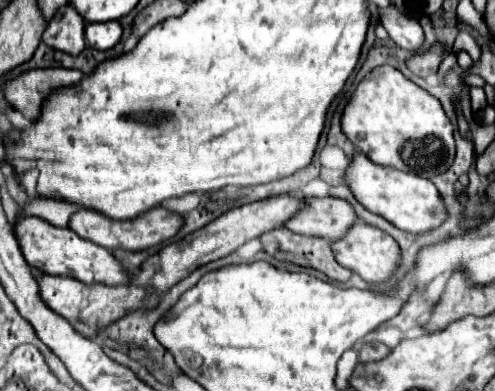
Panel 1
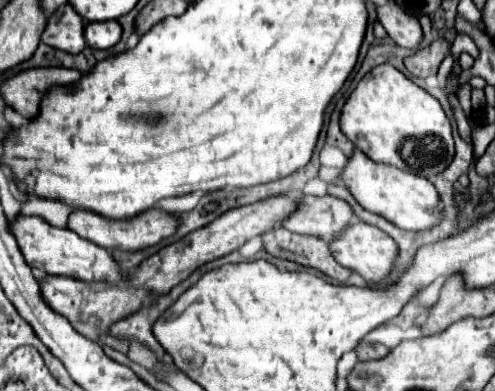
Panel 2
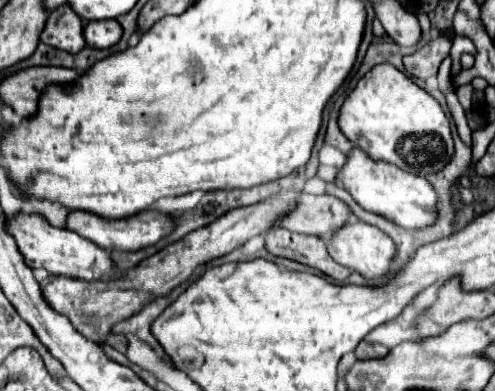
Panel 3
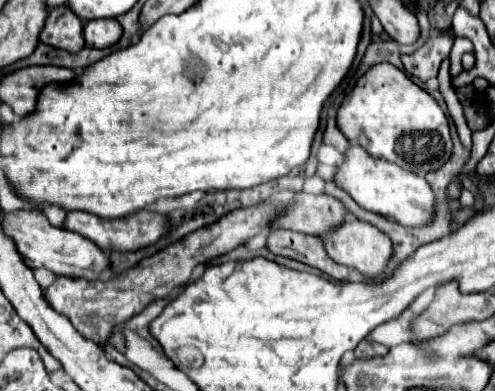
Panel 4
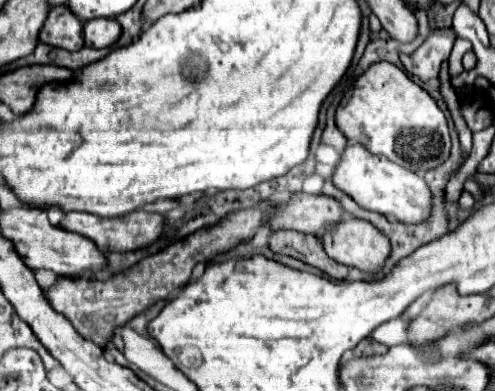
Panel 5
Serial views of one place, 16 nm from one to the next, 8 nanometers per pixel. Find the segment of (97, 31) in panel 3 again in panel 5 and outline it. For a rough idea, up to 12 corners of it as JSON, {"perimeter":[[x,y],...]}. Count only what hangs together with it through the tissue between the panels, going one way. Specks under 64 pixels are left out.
{"perimeter":[[114,18],[88,20],[88,48],[108,48],[118,42],[122,28]]}

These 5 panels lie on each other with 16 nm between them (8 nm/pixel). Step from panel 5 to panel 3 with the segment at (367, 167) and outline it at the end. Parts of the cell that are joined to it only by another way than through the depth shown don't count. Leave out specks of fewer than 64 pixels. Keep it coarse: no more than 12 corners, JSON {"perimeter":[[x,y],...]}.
{"perimeter":[[356,146],[338,182],[400,228],[438,222],[426,178]]}

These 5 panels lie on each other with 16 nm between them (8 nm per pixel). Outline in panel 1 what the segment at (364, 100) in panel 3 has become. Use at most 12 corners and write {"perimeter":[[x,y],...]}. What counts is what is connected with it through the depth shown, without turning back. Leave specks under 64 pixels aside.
{"perimeter":[[374,68],[342,132],[370,160],[432,178],[456,158],[440,100]]}

